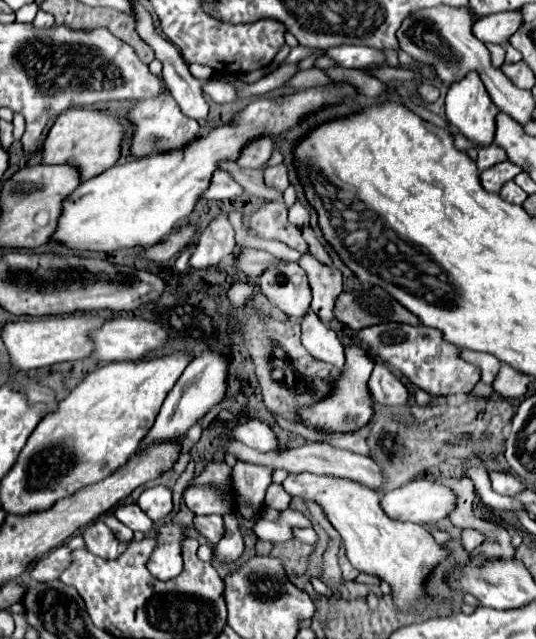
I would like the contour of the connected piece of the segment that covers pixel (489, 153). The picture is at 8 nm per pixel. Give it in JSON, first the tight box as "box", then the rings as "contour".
{"box":[476,143,508,171],"contour":[[[492,143],[492,145],[482,147],[482,149],[478,151],[478,159],[476,159],[476,163],[478,163],[478,169],[484,171],[484,169],[488,169],[488,167],[492,167],[492,165],[504,161],[504,159],[508,159],[508,157],[504,155],[504,149],[498,147],[496,143]]]}

